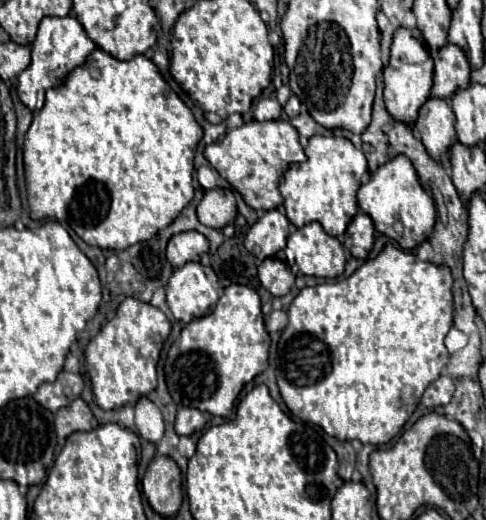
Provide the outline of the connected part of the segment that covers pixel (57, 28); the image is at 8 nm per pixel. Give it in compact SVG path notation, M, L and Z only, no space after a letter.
M44 17L38 27L38 35L32 43L32 61L30 65L18 75L18 97L20 101L32 111L38 113L44 105L44 95L48 89L58 87L70 69L82 65L86 57L96 49L94 41L86 35L84 27L78 23L76 17Z

